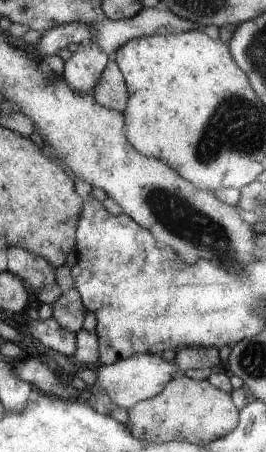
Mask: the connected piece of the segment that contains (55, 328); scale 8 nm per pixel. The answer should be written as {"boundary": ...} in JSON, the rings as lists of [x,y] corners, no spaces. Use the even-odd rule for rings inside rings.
{"boundary":[[[55,317],[30,321],[28,331],[33,338],[41,341],[48,349],[58,351],[72,358],[77,350],[77,335],[64,329]]]}

